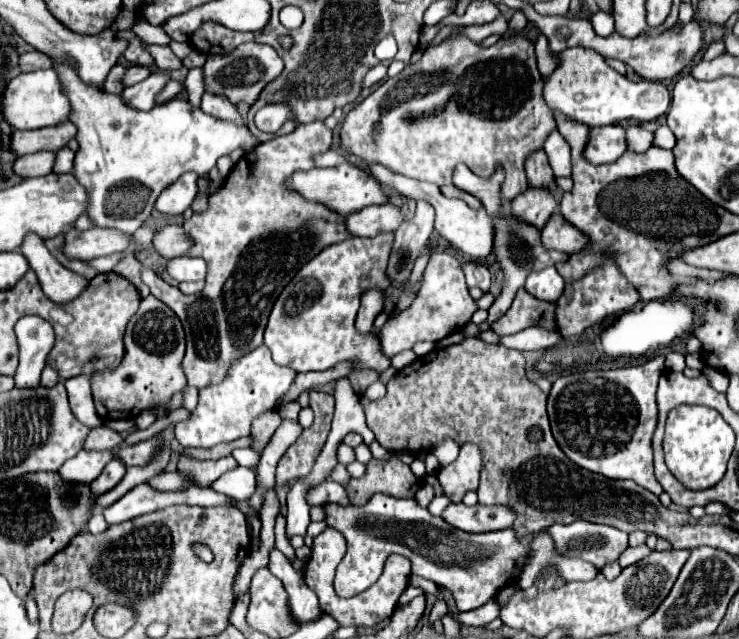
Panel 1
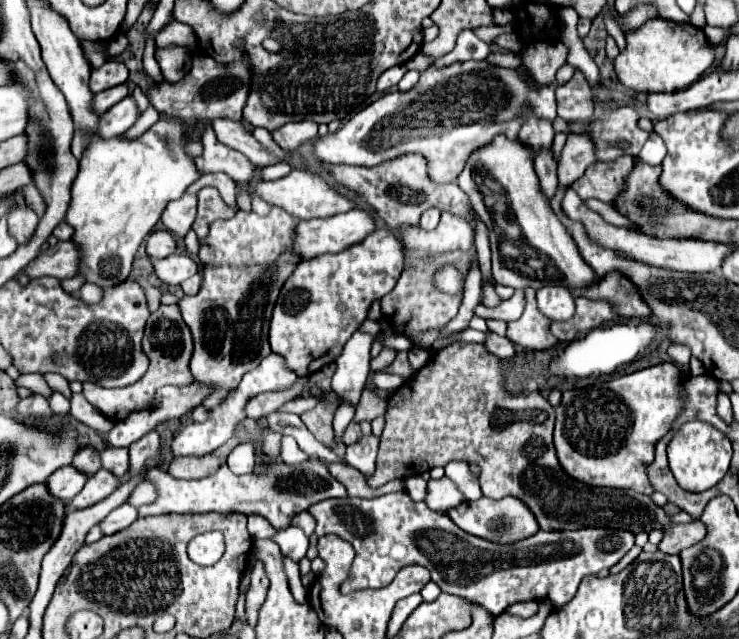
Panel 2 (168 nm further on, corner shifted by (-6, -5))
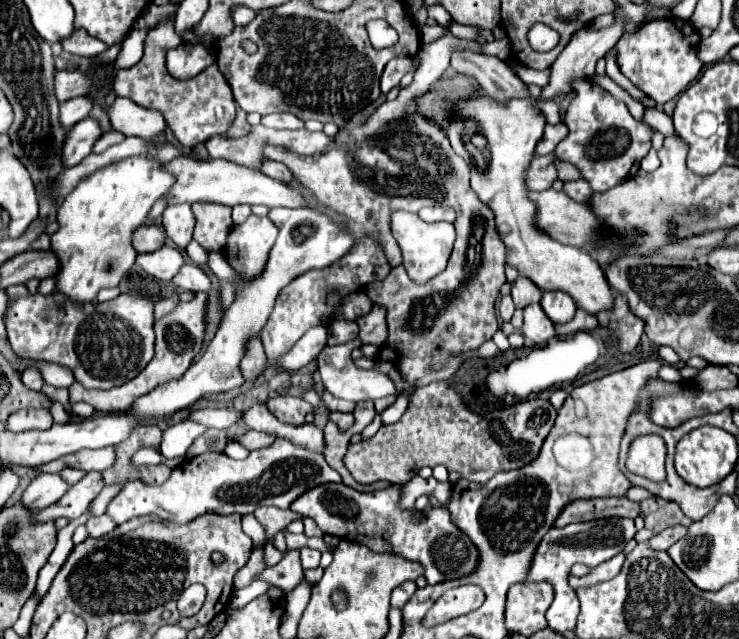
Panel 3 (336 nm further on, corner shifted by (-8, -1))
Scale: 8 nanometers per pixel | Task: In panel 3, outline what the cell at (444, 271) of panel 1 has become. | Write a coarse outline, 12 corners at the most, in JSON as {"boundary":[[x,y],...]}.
{"boundary":[[526,276],[514,286],[514,300],[520,308],[540,302],[544,292]]}

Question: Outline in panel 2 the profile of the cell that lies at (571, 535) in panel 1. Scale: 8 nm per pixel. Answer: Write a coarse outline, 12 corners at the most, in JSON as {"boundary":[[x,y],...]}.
{"boundary":[[406,492],[330,498],[316,534],[356,550],[344,594],[420,564],[498,616],[570,602],[634,546],[628,530],[514,544],[460,530]]}

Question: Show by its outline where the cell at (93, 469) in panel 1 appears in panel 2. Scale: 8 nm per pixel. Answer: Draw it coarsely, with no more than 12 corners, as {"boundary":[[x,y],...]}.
{"boundary":[[74,466],[46,480],[52,496],[70,502],[90,478]]}

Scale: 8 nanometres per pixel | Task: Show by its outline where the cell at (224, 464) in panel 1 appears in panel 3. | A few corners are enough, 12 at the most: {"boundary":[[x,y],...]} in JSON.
{"boundary":[[278,438],[246,460],[188,458],[160,486],[126,482],[106,514],[186,524],[288,508],[340,480]]}

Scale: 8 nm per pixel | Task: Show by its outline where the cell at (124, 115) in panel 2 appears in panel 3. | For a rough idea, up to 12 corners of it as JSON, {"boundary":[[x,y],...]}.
{"boundary":[[84,118],[68,130],[64,164],[80,164],[100,138],[100,124]]}

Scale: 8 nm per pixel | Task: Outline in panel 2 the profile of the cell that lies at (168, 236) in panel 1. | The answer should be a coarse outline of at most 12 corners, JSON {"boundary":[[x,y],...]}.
{"boundary":[[156,230],[146,240],[150,258],[168,258],[176,252],[176,238]]}

